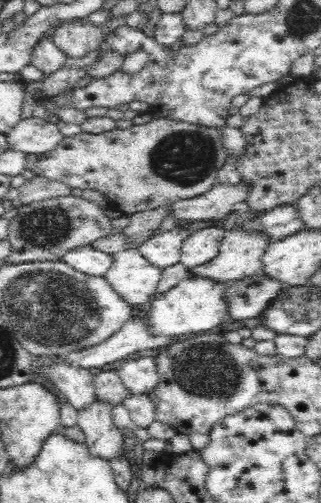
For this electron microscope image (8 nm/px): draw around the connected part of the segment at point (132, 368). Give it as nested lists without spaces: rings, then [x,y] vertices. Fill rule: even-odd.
[[[129,358],[115,372],[131,394],[147,395],[159,382],[155,358]]]

